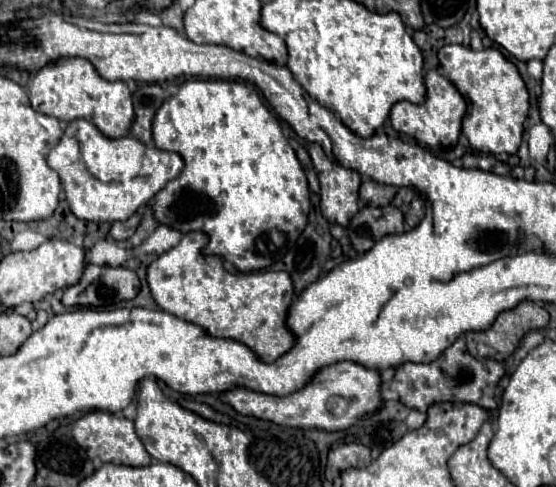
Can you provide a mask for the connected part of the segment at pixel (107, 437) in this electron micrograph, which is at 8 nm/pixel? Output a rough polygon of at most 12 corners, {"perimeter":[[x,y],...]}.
{"perimeter":[[91,411],[71,433],[91,459],[151,463],[133,421]]}

